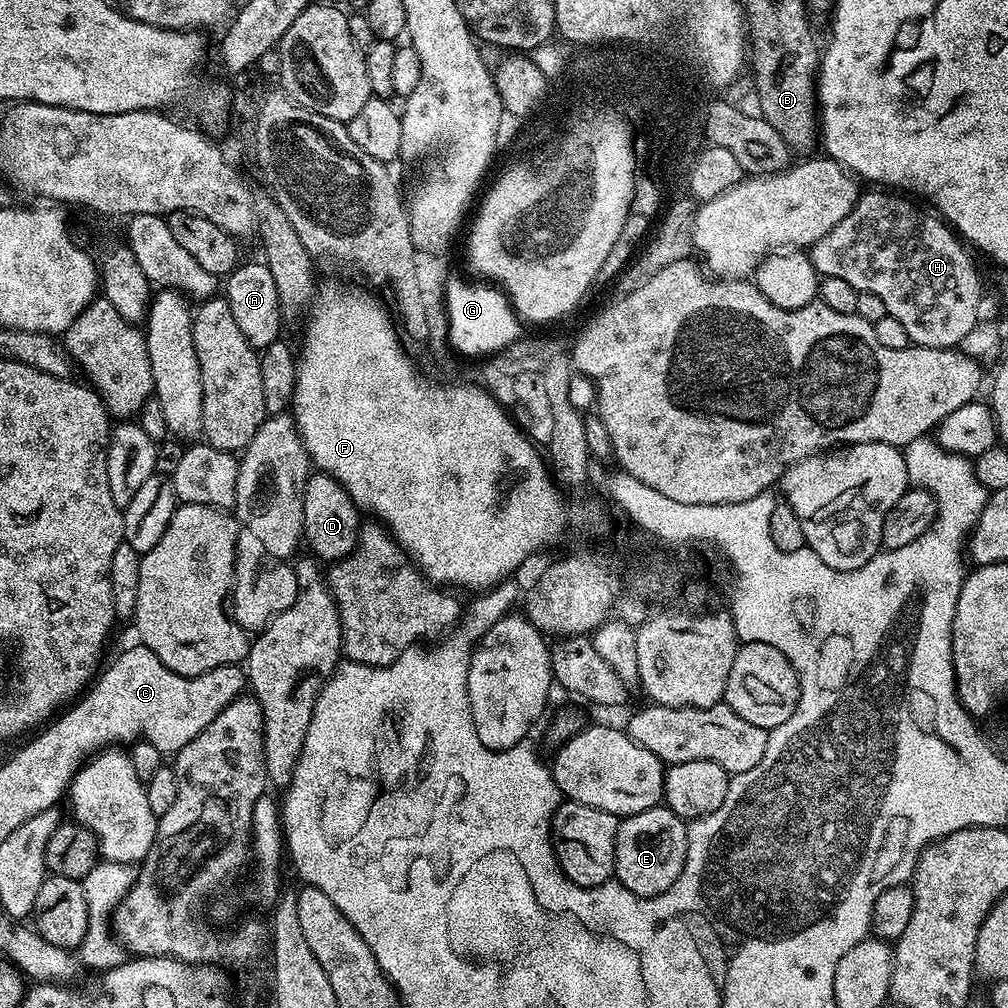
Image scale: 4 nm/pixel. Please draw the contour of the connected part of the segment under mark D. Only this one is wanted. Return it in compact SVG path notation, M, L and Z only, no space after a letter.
M316 470L305 480L302 518L304 519L303 539L312 547L314 552L312 554L321 561L335 562L346 558L354 550L360 533L362 512L350 498L342 482L338 482L330 474Z

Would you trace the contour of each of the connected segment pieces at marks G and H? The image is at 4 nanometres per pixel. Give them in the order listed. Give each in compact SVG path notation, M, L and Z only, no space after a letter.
M456 272L445 281L446 312L449 320L449 345L464 356L484 358L516 343L523 337L523 321L515 313L503 289L488 282L470 282Z
M888 190L868 191L856 201L850 214L830 230L830 234L812 245L810 255L817 273L821 277L846 278L856 292L878 294L888 315L902 322L909 341L917 348L956 348L963 345L966 334L970 334L970 330L974 330L982 320L980 276L972 261L973 253L939 215L923 212L918 205L903 200L908 199L903 195Z

